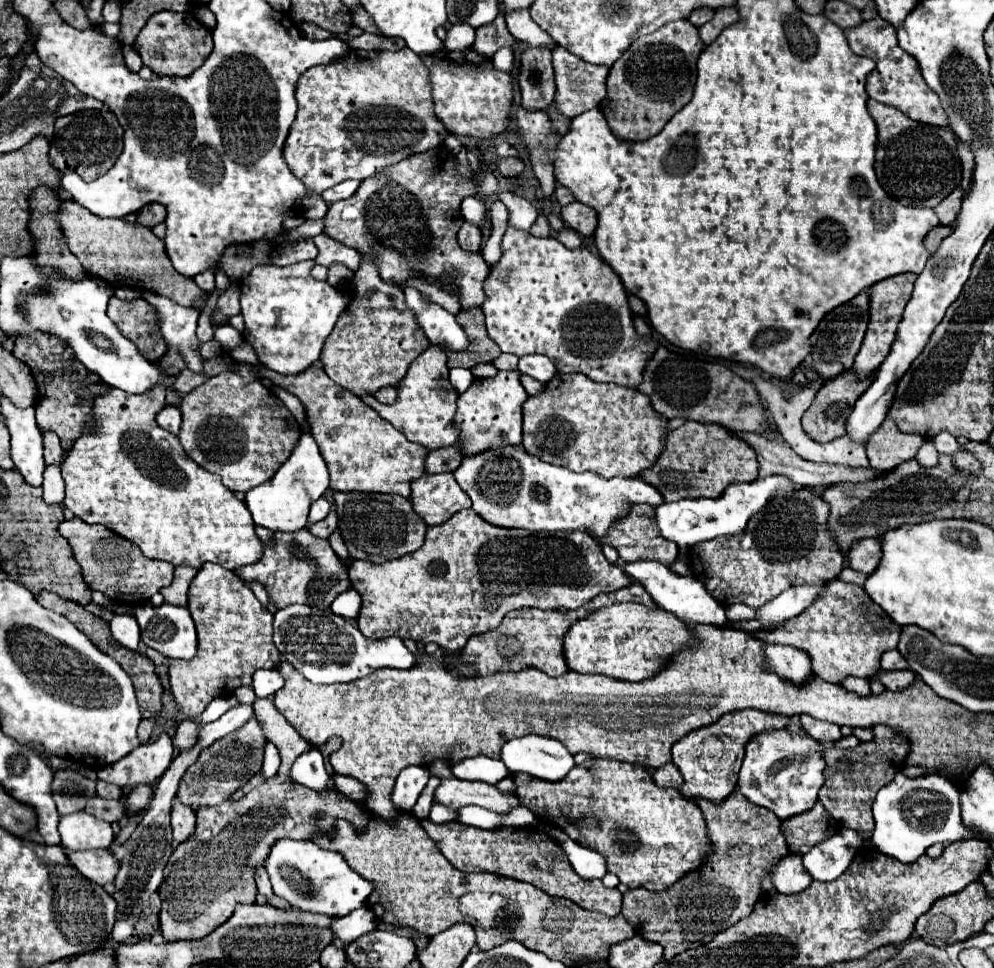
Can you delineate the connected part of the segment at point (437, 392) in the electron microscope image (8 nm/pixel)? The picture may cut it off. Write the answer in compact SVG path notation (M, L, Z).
M430 345L410 363L404 381L398 385L398 403L384 405L371 395L362 396L362 401L368 403L372 409L376 409L380 417L390 421L398 431L402 431L408 441L420 443L426 449L450 447L454 445L458 437L458 429L452 423L454 413L456 413L458 391L448 381L446 361L448 361L448 355L444 353L444 349Z

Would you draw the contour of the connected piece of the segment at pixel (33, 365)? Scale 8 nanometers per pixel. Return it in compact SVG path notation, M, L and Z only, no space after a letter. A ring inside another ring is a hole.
M36 331L30 337L18 337L12 353L32 369L34 381L38 385L38 401L36 401L38 427L42 431L54 431L60 437L62 445L70 447L74 443L74 437L82 433L82 425L88 423L86 419L90 417L92 401L98 393L106 391L106 383L88 369L82 369L74 353L50 333Z

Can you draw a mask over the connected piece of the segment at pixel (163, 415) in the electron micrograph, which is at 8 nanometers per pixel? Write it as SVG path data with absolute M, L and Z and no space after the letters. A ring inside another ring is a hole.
M166 405L166 407L156 415L156 421L158 421L158 425L160 425L162 429L178 435L178 431L180 431L180 421L182 421L178 407Z

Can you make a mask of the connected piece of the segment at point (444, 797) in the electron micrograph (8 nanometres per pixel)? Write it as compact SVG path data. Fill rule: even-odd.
M456 777L442 779L434 791L434 801L448 809L460 809L464 805L480 805L498 813L520 805L514 793L500 793L494 785L482 781L462 781Z

